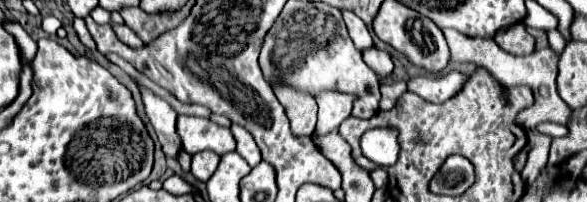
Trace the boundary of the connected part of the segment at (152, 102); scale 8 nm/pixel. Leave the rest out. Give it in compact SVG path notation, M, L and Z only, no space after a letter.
M143 89L143 105L145 105L145 113L159 137L159 143L163 147L165 157L177 159L179 153L183 151L183 143L181 137L177 133L177 113L159 97L155 97L151 91Z

